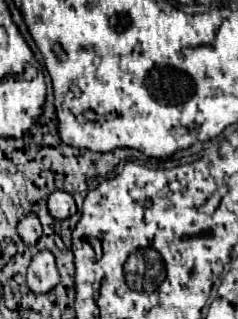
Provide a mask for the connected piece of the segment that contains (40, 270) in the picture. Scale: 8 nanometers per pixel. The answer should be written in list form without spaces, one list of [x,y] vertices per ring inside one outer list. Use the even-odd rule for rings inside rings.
[[[40,250],[32,258],[32,262],[28,266],[26,282],[28,282],[28,288],[34,294],[44,294],[44,292],[52,290],[60,282],[56,262],[54,262],[54,256],[52,256],[50,250]]]

